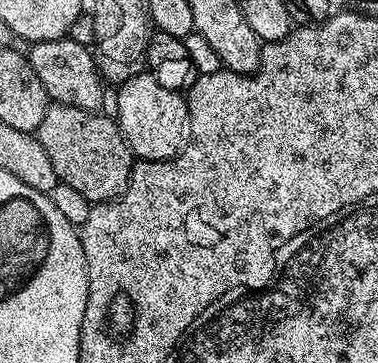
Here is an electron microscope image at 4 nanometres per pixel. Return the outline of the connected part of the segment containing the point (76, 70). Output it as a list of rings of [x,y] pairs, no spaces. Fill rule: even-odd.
[[[67,36],[55,40],[43,40],[34,42],[28,47],[27,55],[31,67],[35,70],[43,87],[46,88],[47,96],[56,105],[74,106],[80,110],[92,110],[94,112],[102,109],[105,102],[106,83],[101,76],[101,67],[98,59],[93,59],[94,51],[83,44],[75,44]]]

